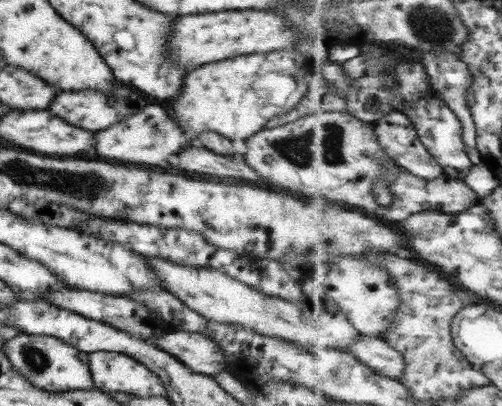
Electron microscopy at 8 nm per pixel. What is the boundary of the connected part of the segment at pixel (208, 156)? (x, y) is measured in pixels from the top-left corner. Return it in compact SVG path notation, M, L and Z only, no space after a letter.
M185 148L181 154L175 154L173 168L195 174L211 174L211 176L231 176L243 180L255 180L257 174L243 164L239 158L225 158L213 154L205 148Z

